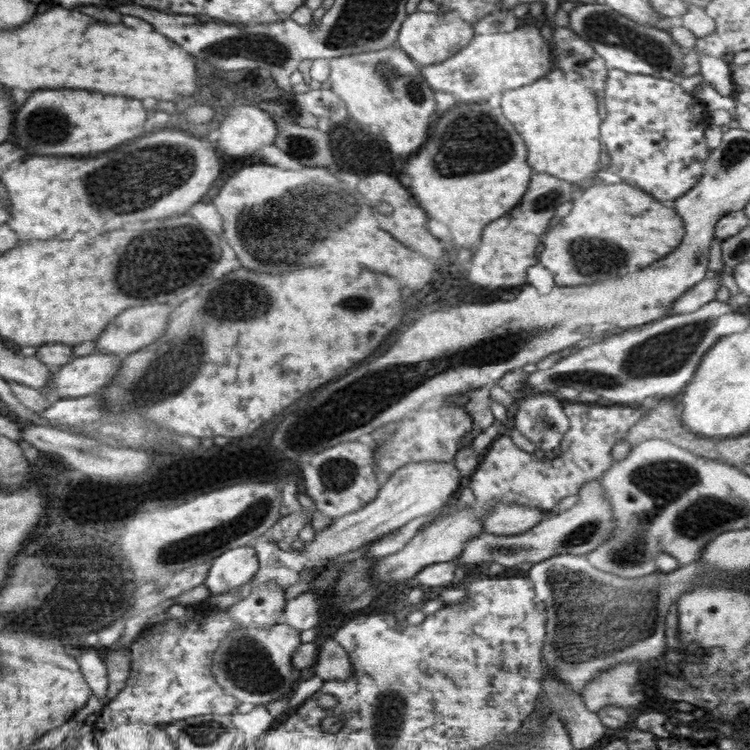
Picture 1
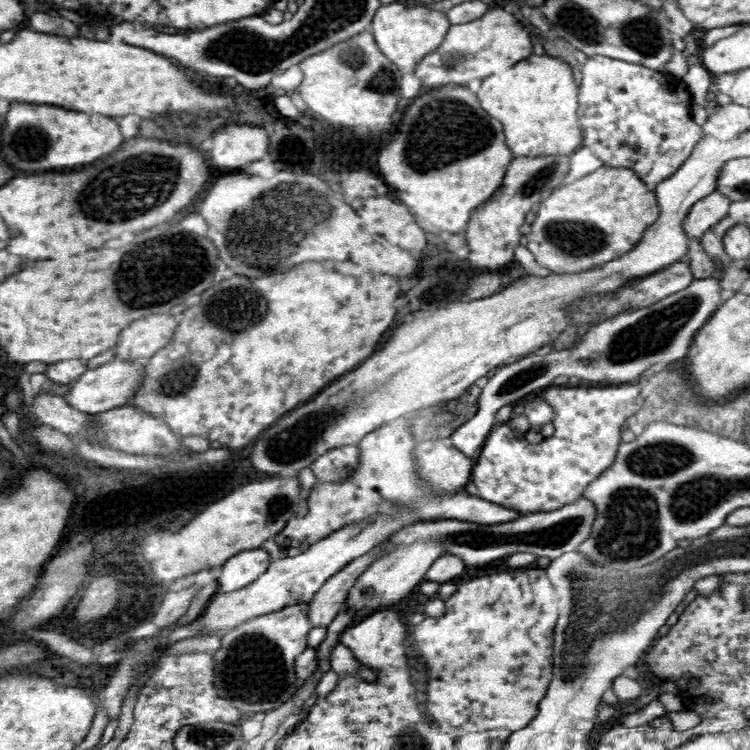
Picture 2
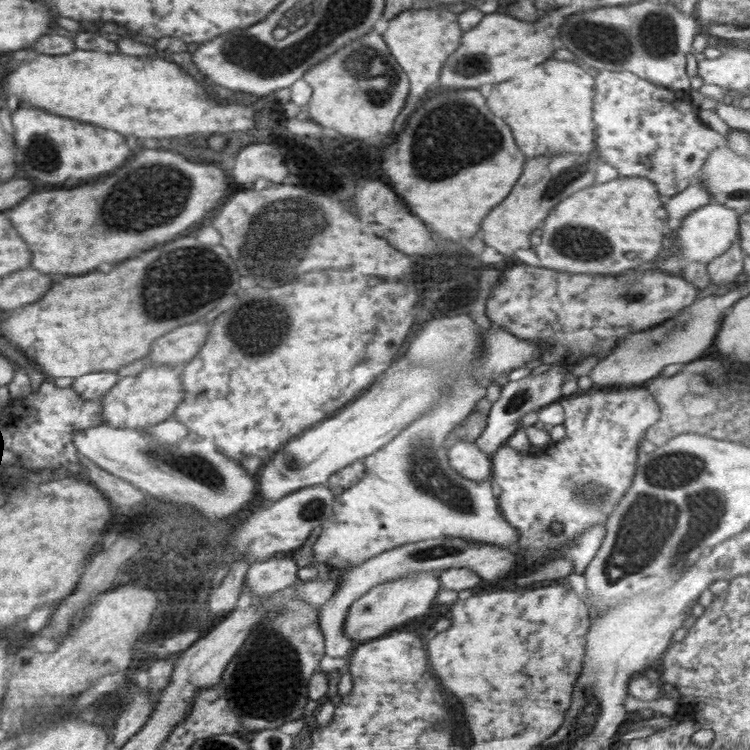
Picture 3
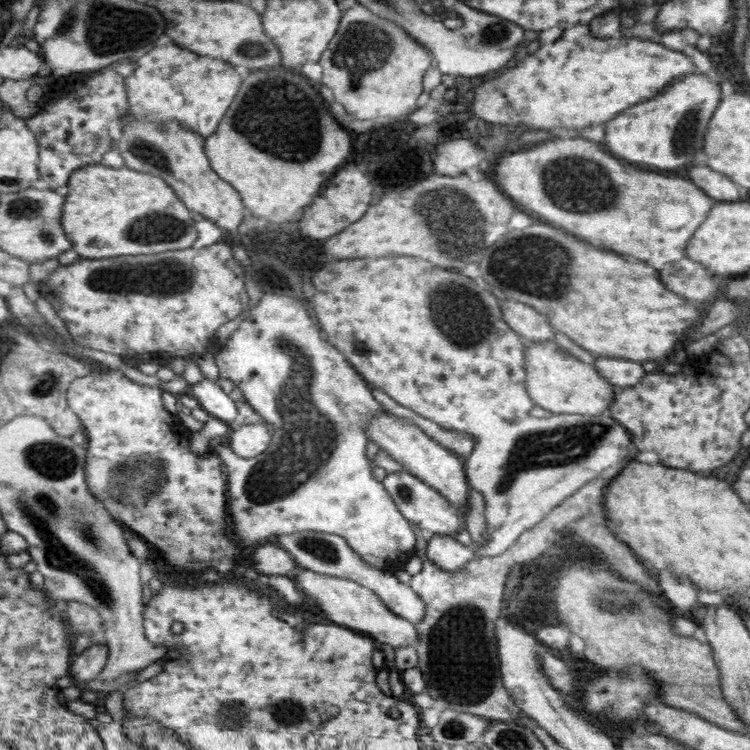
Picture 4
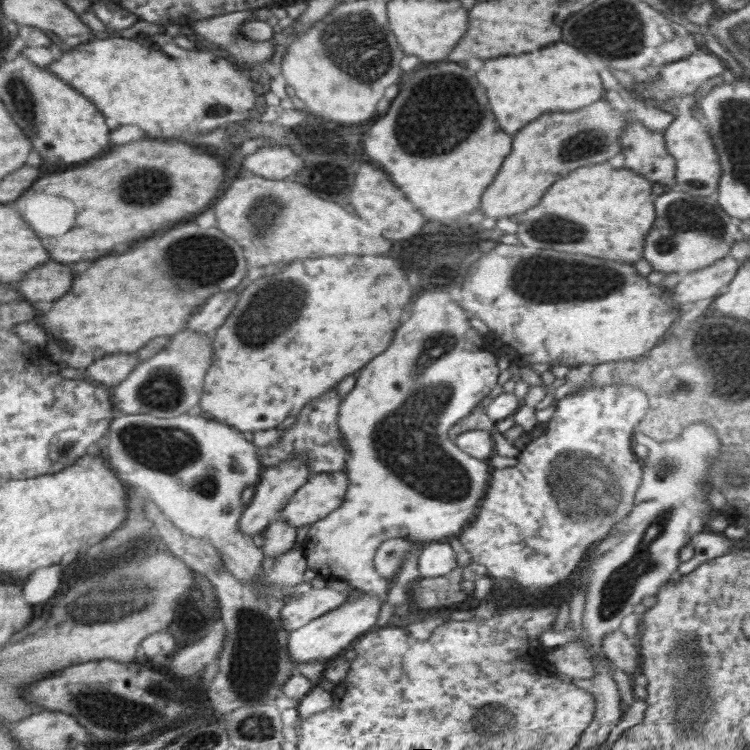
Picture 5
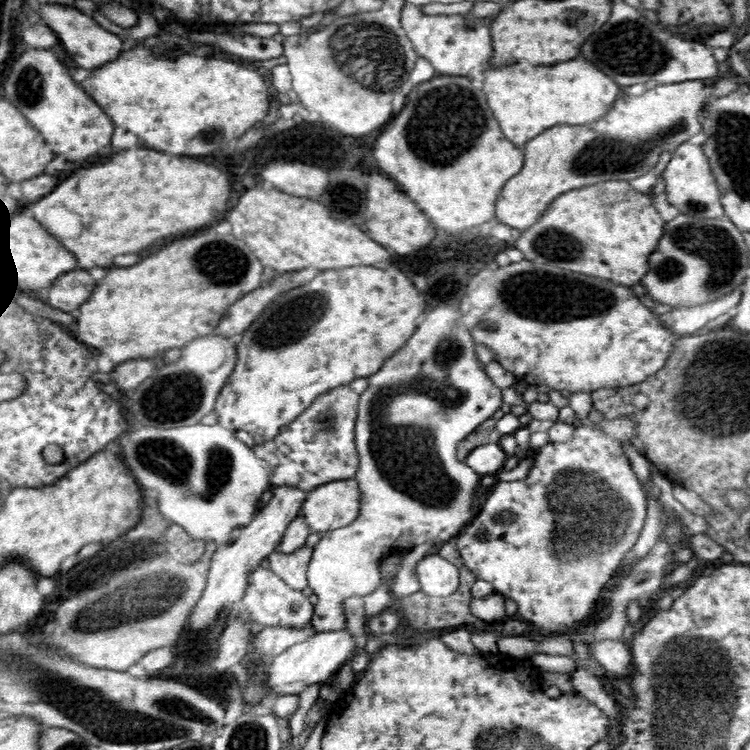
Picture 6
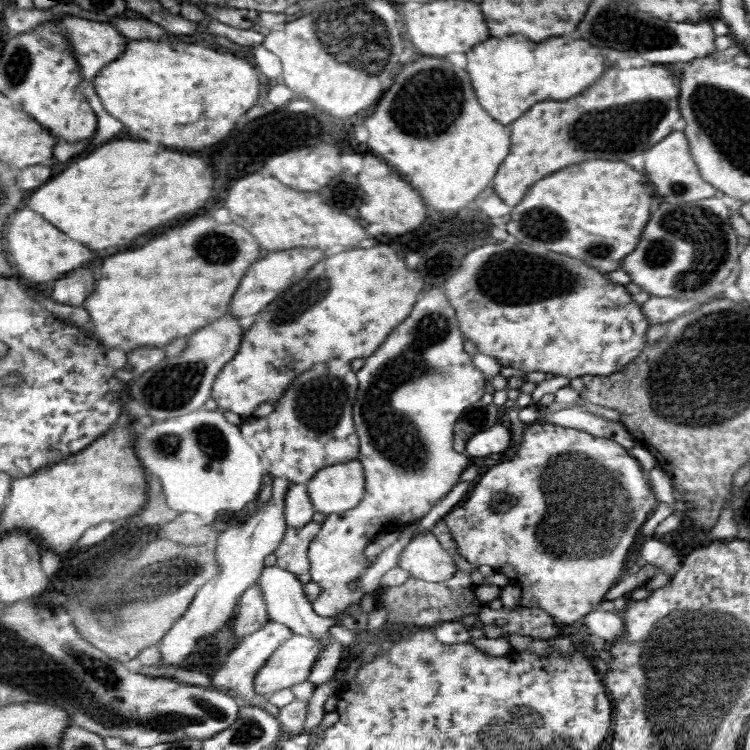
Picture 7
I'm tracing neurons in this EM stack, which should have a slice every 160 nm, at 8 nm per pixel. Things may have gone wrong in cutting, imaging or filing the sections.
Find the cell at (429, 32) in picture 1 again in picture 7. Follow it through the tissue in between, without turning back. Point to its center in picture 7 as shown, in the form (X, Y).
(444, 27)

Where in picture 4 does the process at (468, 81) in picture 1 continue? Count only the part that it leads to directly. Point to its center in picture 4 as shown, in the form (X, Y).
(214, 29)

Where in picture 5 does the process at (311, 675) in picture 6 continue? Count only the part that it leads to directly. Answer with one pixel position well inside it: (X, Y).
(327, 638)

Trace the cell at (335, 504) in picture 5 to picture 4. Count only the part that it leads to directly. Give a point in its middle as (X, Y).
(415, 501)

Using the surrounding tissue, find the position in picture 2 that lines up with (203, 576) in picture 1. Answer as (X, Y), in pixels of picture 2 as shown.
(210, 586)

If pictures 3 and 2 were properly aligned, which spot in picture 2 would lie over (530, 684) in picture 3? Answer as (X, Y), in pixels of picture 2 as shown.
(511, 674)

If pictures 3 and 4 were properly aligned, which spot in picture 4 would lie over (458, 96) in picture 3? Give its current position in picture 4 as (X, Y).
(271, 83)

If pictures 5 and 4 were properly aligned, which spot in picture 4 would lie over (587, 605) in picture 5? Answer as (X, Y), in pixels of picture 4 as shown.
(132, 603)

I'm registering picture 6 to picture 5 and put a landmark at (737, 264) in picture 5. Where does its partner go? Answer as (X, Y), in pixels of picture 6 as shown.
(745, 286)

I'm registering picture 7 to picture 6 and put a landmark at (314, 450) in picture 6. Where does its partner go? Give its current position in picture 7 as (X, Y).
(309, 437)

